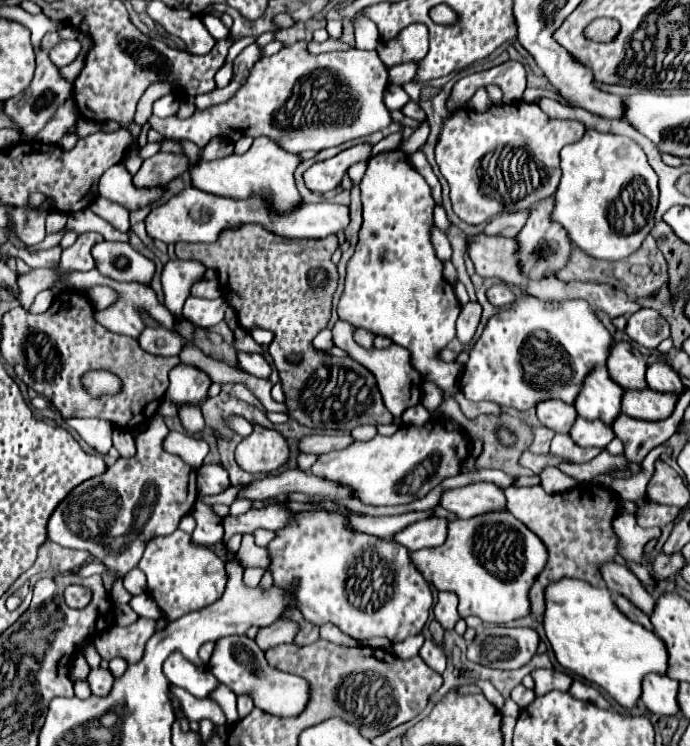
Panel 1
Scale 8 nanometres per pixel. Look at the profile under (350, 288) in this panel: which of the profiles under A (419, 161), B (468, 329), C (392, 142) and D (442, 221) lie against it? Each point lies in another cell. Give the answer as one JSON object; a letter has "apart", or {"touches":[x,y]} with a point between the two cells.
{"A":{"touches":[423,178]},"B":{"touches":[456,320]},"C":{"touches":[383,152]},"D":{"touches":[433,214]}}

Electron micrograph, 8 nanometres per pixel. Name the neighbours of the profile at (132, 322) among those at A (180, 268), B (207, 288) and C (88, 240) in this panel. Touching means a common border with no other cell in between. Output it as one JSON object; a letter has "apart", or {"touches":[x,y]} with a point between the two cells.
{"A":{"touches":[170,311]},"B":"apart","C":{"touches":[87,270]}}

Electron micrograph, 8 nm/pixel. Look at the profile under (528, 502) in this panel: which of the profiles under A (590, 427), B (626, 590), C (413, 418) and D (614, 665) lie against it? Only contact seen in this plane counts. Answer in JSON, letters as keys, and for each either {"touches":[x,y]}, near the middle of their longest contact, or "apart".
{"A":"apart","B":{"touches":[599,571]},"C":"apart","D":{"touches":[561,579]}}

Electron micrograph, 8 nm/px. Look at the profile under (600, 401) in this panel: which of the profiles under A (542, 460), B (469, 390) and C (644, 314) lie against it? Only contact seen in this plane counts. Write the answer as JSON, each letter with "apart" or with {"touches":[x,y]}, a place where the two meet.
{"A":"apart","B":{"touches":[585,378]},"C":"apart"}

